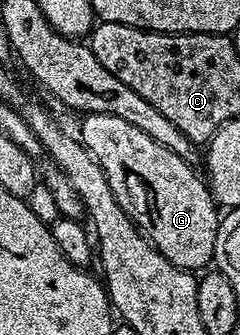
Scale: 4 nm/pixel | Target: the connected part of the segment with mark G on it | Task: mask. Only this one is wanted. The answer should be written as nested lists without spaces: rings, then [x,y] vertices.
[[[90,112],[81,120],[84,121],[80,124],[78,139],[88,149],[89,154],[100,161],[118,206],[122,206],[122,210],[131,215],[136,227],[171,264],[189,270],[207,269],[214,260],[214,242],[218,238],[222,212],[207,186],[205,177],[201,173],[199,176],[189,161],[178,158],[174,150],[166,150],[166,146],[154,142],[150,134],[145,134],[138,130],[138,126],[133,126],[131,122],[125,122],[114,114]]]

